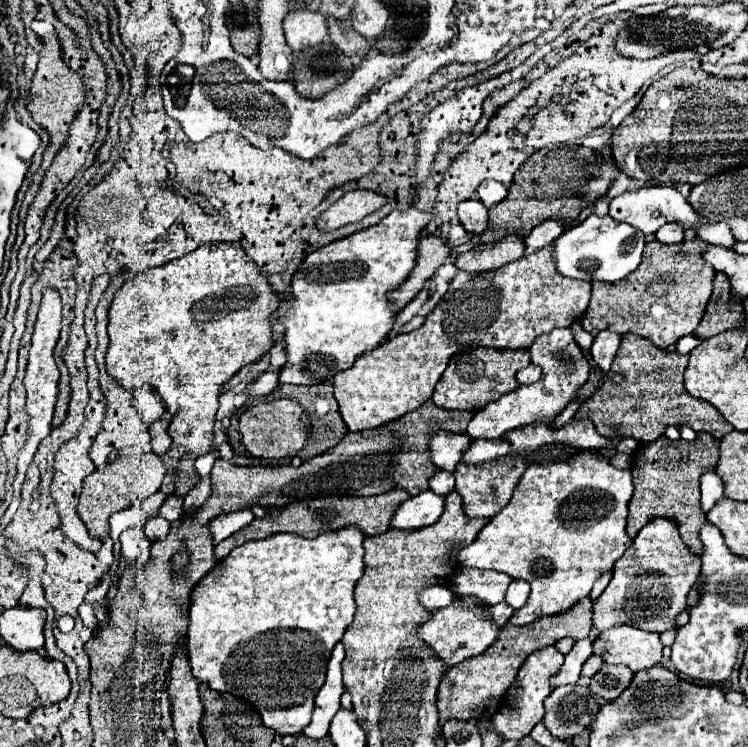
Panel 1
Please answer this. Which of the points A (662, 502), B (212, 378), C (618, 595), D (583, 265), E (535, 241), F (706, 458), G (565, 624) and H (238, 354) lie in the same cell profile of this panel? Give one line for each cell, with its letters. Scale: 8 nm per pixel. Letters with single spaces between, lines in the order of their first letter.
A F
B H
C
D
E
G

